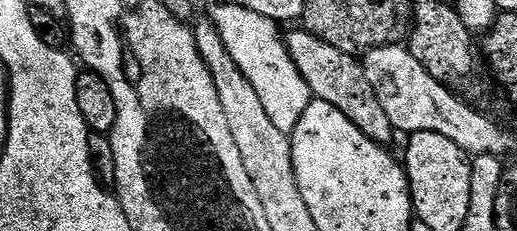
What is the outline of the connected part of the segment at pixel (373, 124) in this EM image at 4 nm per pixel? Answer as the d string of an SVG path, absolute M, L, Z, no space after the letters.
M305 27L294 28L298 29L285 34L288 55L292 55L292 63L296 63L296 69L300 75L304 75L304 83L308 83L311 94L317 100L332 103L332 107L356 123L356 127L360 127L368 139L380 146L389 146L389 141L396 137L396 130L384 107L380 107L380 99L376 99L376 91L368 79L365 64L355 54L340 51L332 47L332 43L324 43L324 39L312 35Z

